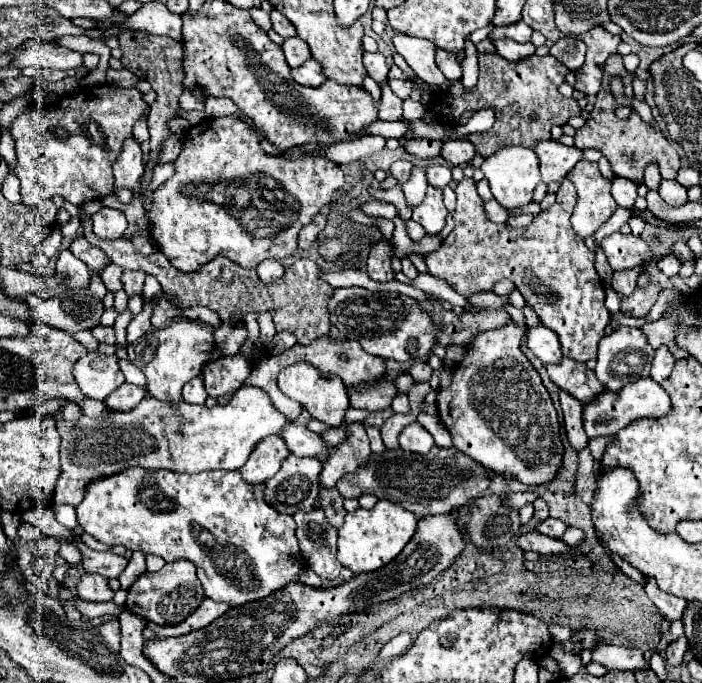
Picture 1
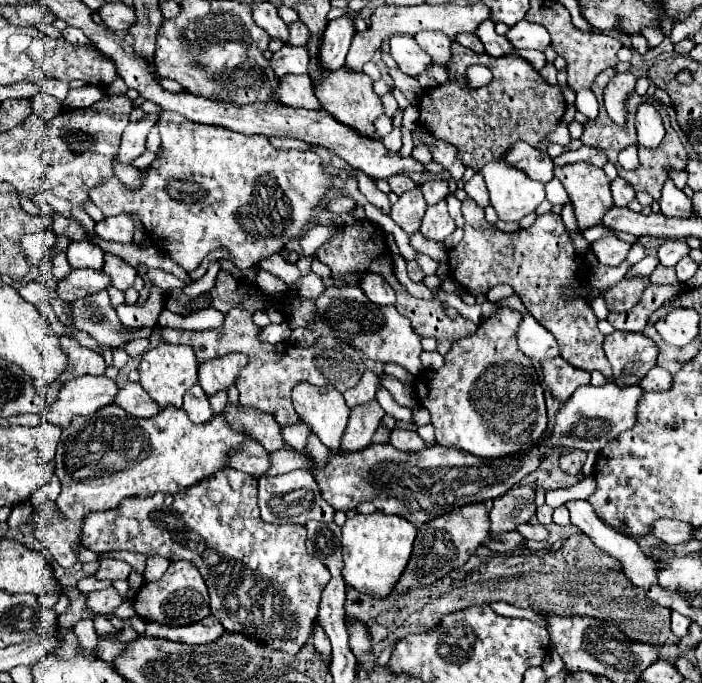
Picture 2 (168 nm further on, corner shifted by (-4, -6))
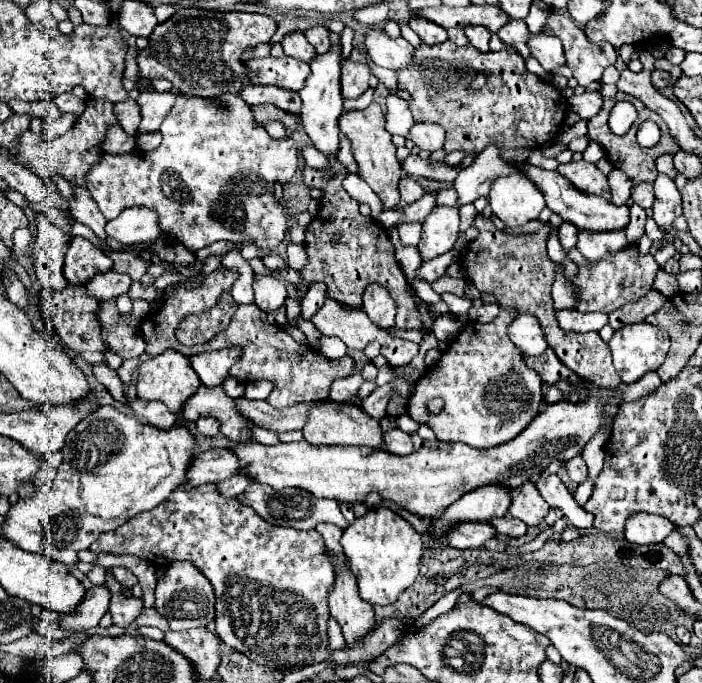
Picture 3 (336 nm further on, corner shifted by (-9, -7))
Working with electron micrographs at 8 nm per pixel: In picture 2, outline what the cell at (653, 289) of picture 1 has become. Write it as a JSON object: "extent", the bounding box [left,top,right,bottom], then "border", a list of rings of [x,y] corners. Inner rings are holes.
{"extent":[603,278,651,312],"border":[[[623,278],[617,286],[603,292],[603,296],[607,298],[607,308],[611,312],[627,312],[627,310],[631,310],[639,302],[643,290],[649,284],[651,284],[649,278],[633,278],[633,280]]]}

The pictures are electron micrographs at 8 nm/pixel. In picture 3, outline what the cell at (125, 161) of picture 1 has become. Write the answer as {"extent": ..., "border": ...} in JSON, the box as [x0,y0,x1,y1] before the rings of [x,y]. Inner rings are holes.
{"extent":[136,91,176,133],"border":[[[144,91],[140,93],[140,97],[136,99],[140,109],[142,109],[142,123],[138,133],[152,133],[156,129],[160,129],[164,117],[168,115],[168,111],[172,109],[176,99],[176,91]]]}

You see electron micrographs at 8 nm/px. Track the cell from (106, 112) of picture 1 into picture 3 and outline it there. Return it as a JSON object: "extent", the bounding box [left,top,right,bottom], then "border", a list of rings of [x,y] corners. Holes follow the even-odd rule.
{"extent":[12,97,116,185],"border":[[[88,97],[86,101],[86,111],[82,113],[82,117],[78,119],[78,123],[62,137],[56,137],[50,143],[44,143],[38,139],[38,133],[32,131],[24,131],[20,137],[20,153],[16,157],[12,157],[14,161],[18,161],[20,165],[32,169],[38,175],[44,175],[46,171],[50,173],[58,173],[62,175],[66,181],[76,181],[80,185],[84,185],[84,177],[88,173],[88,169],[100,161],[102,157],[102,143],[104,143],[104,135],[106,135],[106,127],[108,123],[116,121],[116,115],[112,111],[112,103],[110,101],[102,101],[96,97]]]}

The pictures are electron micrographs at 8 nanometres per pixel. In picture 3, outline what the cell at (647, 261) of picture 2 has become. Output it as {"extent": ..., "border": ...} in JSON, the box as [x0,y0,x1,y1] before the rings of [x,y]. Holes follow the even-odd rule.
{"extent":[654,241,676,267],"border":[[[668,241],[668,243],[664,243],[664,245],[654,253],[654,259],[658,261],[660,267],[664,267],[664,263],[666,263],[670,257],[674,257],[674,253],[676,253],[676,247],[674,247],[672,241]]]}

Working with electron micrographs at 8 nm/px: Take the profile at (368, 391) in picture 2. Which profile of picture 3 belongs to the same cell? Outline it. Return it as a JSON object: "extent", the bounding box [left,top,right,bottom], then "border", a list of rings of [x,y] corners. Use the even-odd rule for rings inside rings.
{"extent":[330,373,362,401],"border":[[[352,373],[350,377],[340,377],[340,379],[334,379],[330,383],[330,399],[332,401],[346,401],[350,397],[356,397],[356,391],[362,383],[362,375],[360,373]]]}

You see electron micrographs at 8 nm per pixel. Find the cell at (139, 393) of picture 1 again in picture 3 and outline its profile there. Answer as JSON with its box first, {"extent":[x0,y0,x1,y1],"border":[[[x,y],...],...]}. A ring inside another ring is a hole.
{"extent":[128,399,176,429],"border":[[[128,399],[128,407],[134,411],[134,415],[146,419],[150,425],[158,429],[170,429],[176,423],[176,415],[168,411],[168,407],[160,401],[138,401]]]}

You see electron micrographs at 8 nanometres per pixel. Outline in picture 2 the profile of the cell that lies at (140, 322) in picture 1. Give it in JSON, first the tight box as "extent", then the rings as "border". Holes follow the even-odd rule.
{"extent":[125,338,149,356],"border":[[[135,338],[125,346],[125,352],[129,356],[139,356],[139,354],[143,354],[147,350],[147,346],[149,346],[149,338]]]}

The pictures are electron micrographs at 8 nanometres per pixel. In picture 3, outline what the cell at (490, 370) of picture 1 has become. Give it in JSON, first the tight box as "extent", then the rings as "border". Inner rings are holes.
{"extent":[408,311,542,449],"border":[[[500,311],[500,315],[490,323],[468,323],[450,341],[450,345],[442,353],[440,361],[434,367],[430,367],[424,377],[420,377],[416,381],[414,393],[408,399],[408,415],[416,423],[428,425],[440,441],[450,441],[450,443],[462,441],[476,449],[496,447],[496,445],[502,445],[504,441],[510,441],[512,437],[516,437],[516,433],[520,433],[520,429],[524,429],[524,425],[528,425],[528,421],[532,421],[532,417],[536,417],[536,413],[540,413],[540,399],[542,399],[540,375],[532,373],[532,369],[528,369],[524,365],[524,361],[520,361],[520,349],[516,349],[516,345],[512,345],[512,341],[508,339],[508,333],[506,333],[508,325],[512,323],[512,319],[516,315],[518,313]],[[434,397],[444,399],[444,409],[438,415],[430,415],[426,411],[426,401],[430,401]]]}

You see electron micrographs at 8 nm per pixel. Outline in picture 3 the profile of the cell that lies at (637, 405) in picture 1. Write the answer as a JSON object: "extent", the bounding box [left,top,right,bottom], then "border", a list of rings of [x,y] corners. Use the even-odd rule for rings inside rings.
{"extent":[230,397,608,521],"border":[[[590,397],[590,401],[578,403],[578,405],[566,403],[566,401],[546,405],[530,421],[530,425],[526,429],[522,429],[520,435],[516,435],[512,441],[508,441],[504,445],[498,445],[496,449],[472,449],[470,445],[454,443],[450,453],[446,453],[442,449],[422,447],[420,451],[414,451],[414,453],[404,455],[404,457],[396,457],[396,455],[390,455],[388,451],[376,451],[376,449],[368,449],[368,447],[320,447],[320,449],[310,449],[310,445],[306,441],[276,443],[272,447],[260,445],[260,443],[242,443],[242,445],[234,445],[230,449],[240,461],[240,471],[244,469],[244,473],[248,477],[252,477],[256,483],[270,485],[272,489],[298,487],[298,489],[304,489],[304,491],[308,491],[316,497],[328,497],[328,499],[336,499],[340,503],[342,501],[362,503],[368,493],[378,491],[382,499],[394,501],[402,509],[412,509],[412,513],[420,513],[420,517],[424,517],[424,521],[426,521],[426,519],[434,519],[442,509],[446,509],[448,505],[452,505],[456,499],[460,499],[464,493],[468,493],[472,489],[478,489],[478,487],[488,485],[488,483],[500,483],[500,485],[506,485],[510,489],[518,489],[522,483],[536,477],[536,473],[542,473],[542,469],[546,469],[554,459],[568,461],[576,455],[580,455],[584,445],[598,431],[606,401],[608,399]]]}

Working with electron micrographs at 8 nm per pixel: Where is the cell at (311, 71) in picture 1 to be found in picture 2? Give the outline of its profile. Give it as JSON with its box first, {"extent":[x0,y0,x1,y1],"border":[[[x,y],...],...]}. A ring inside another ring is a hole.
{"extent":[277,74,321,110],"border":[[[287,74],[281,78],[281,88],[277,92],[277,100],[281,104],[293,106],[293,108],[307,108],[307,110],[319,110],[321,104],[313,94],[311,78],[307,74]]]}

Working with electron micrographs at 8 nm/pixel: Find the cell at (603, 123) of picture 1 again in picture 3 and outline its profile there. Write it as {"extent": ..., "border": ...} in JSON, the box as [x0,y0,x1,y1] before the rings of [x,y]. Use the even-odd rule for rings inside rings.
{"extent":[588,93,680,183],"border":[[[618,93],[618,95],[612,97],[612,99],[604,99],[602,111],[600,111],[598,115],[594,115],[592,119],[588,119],[588,137],[590,137],[592,141],[598,141],[598,143],[604,147],[608,161],[610,161],[616,169],[622,169],[634,183],[642,183],[642,181],[654,183],[654,179],[656,179],[656,175],[658,175],[656,165],[654,165],[656,157],[660,157],[660,155],[664,155],[664,153],[670,153],[670,155],[672,155],[672,153],[676,153],[676,149],[680,149],[678,143],[676,143],[676,139],[670,135],[668,127],[666,127],[664,121],[660,119],[660,115],[648,111],[648,107],[646,107],[642,101],[636,101],[636,99],[632,99],[632,97],[624,97],[624,93]],[[616,101],[630,101],[630,103],[638,109],[638,121],[636,121],[636,125],[634,125],[626,135],[622,135],[622,137],[614,135],[614,133],[608,129],[608,115],[610,115],[610,109],[616,105]],[[644,121],[654,121],[654,123],[660,127],[660,131],[662,131],[658,145],[654,145],[654,147],[650,147],[650,149],[644,149],[644,147],[640,147],[640,145],[636,143],[636,131],[638,131],[638,127],[640,127]]]}

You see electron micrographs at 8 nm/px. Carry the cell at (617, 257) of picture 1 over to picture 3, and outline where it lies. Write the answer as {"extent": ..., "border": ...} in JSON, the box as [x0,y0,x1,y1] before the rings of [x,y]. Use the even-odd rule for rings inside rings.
{"extent":[576,229,628,261],"border":[[[622,229],[616,231],[578,231],[578,243],[576,249],[588,259],[596,261],[600,257],[606,257],[608,253],[620,251],[628,245],[628,239]]]}

